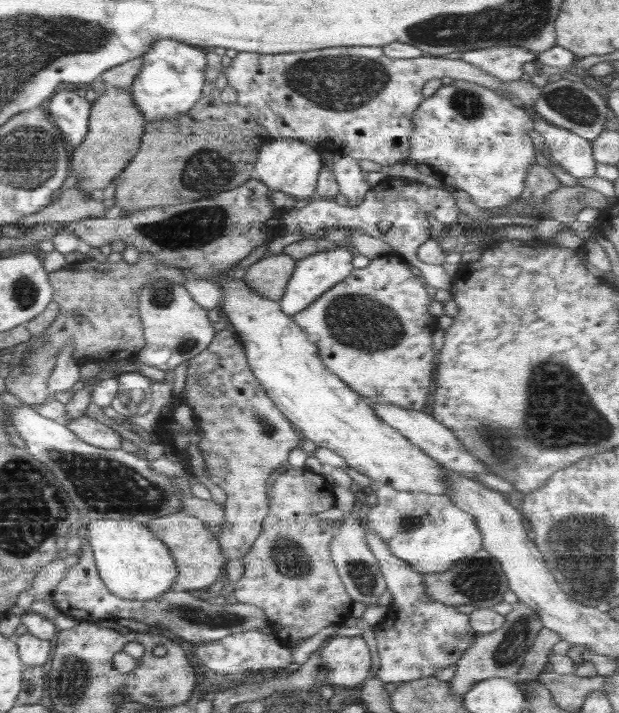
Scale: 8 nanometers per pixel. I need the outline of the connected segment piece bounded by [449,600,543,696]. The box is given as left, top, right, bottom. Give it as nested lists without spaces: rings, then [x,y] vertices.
[[[519,600],[512,605],[513,610],[506,614],[504,625],[499,630],[478,634],[474,645],[466,649],[458,659],[454,677],[449,681],[453,694],[466,695],[482,679],[496,677],[516,682],[528,649],[532,646],[536,634],[542,631],[543,625],[536,610],[528,604]]]

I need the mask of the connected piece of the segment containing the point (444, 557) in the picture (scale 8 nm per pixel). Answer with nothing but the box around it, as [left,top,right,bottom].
[363,485,483,575]

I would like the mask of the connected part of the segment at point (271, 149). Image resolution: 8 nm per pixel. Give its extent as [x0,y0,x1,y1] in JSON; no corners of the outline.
[251,139,326,200]

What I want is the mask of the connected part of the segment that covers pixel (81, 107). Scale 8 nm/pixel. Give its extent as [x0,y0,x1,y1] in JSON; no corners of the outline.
[43,90,90,149]

